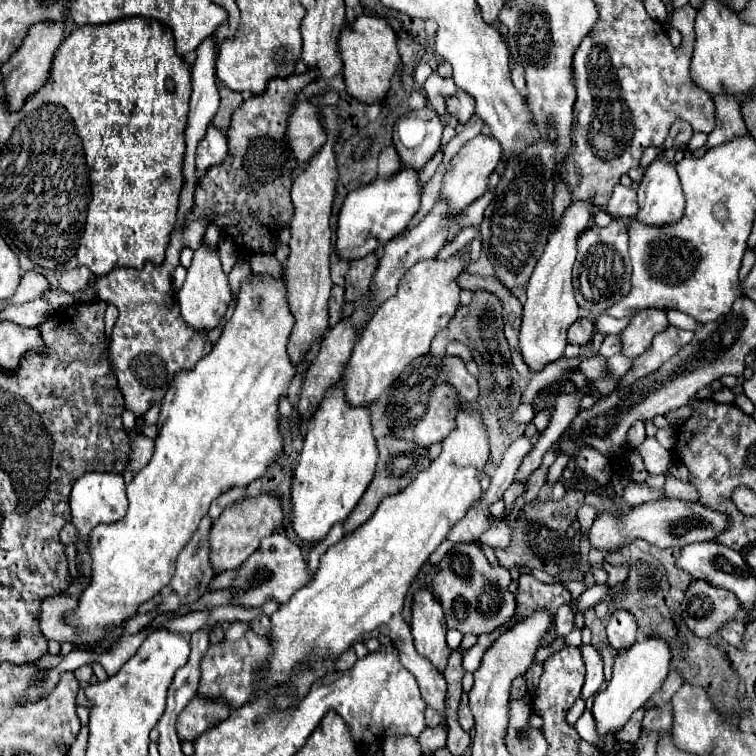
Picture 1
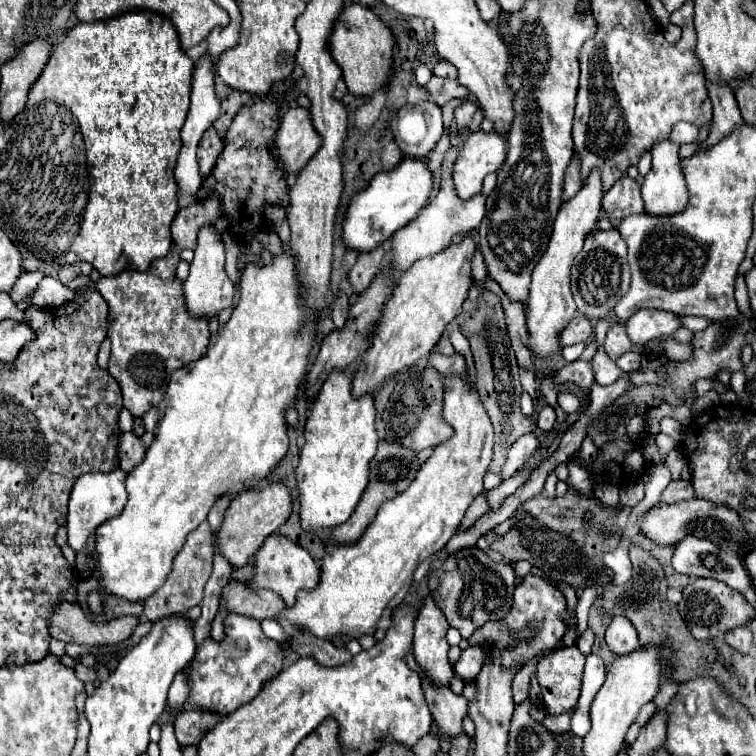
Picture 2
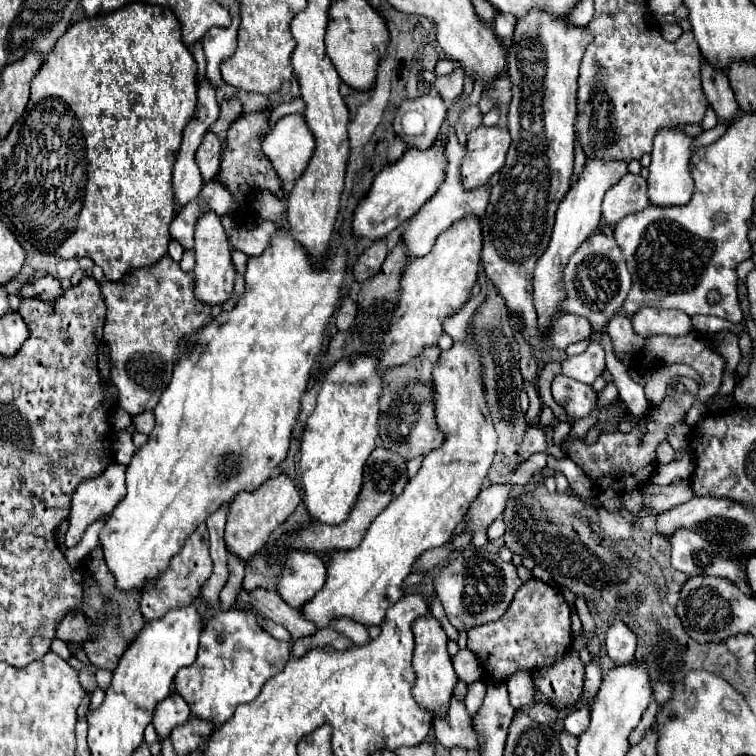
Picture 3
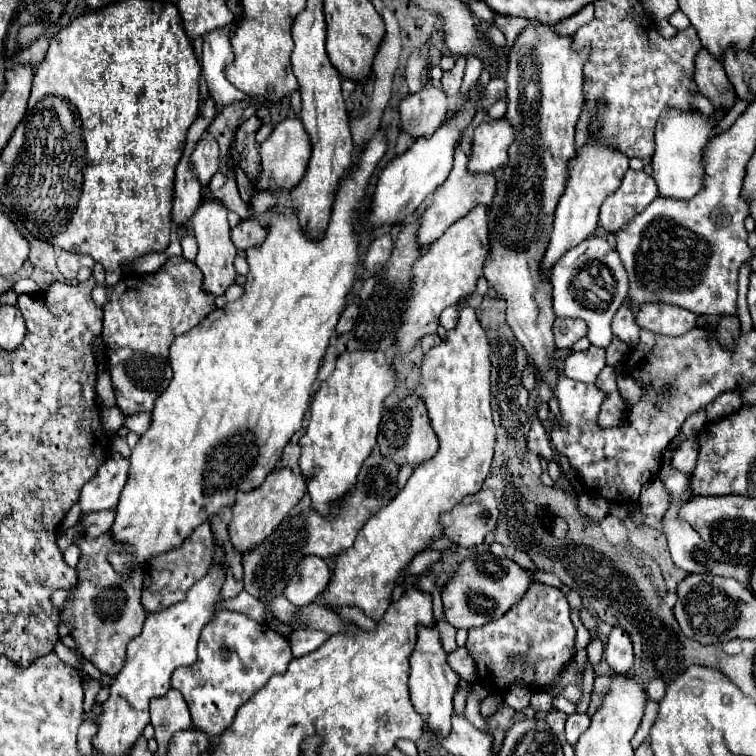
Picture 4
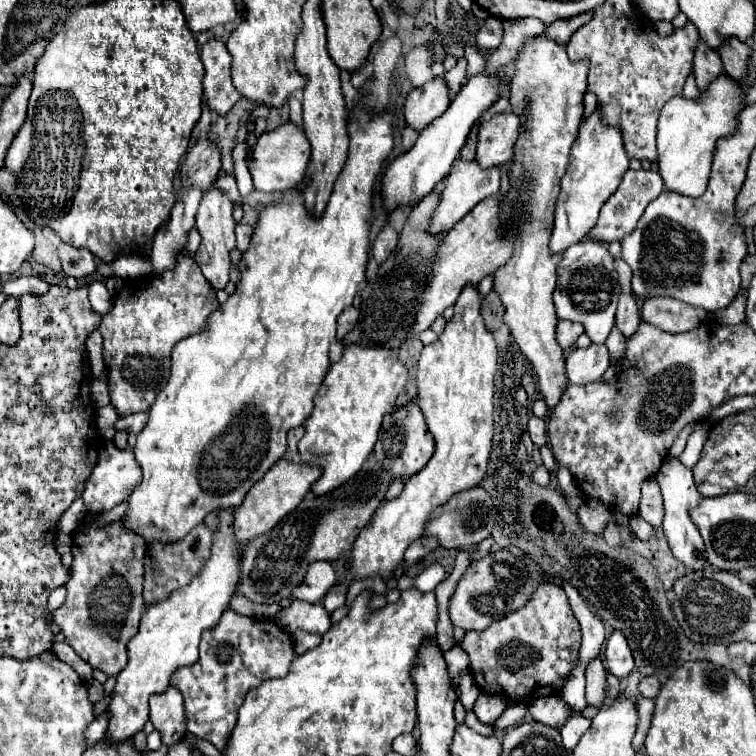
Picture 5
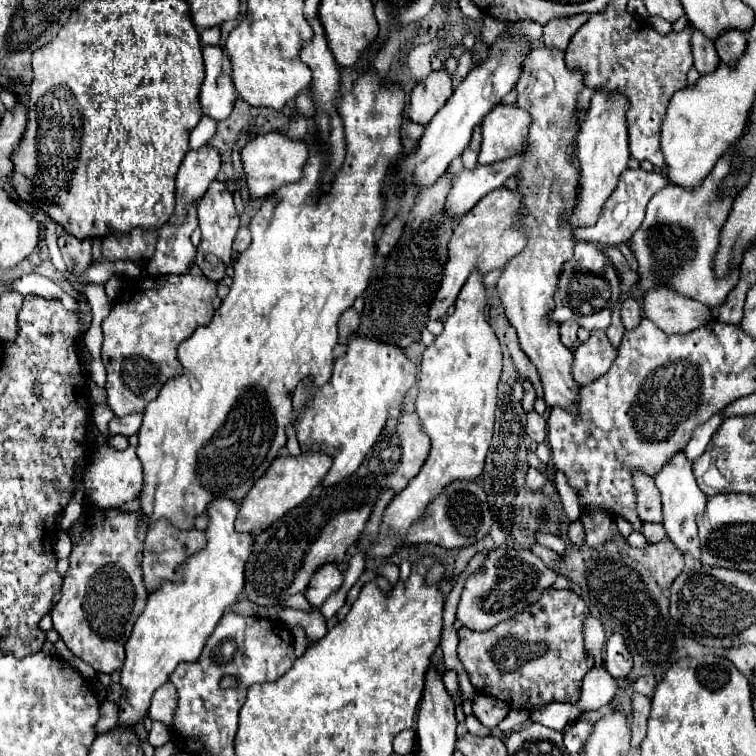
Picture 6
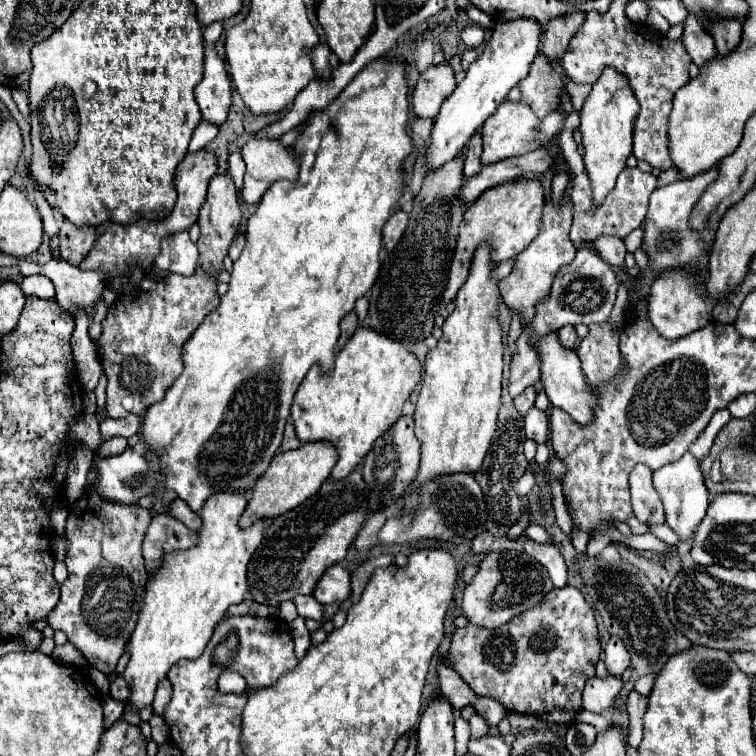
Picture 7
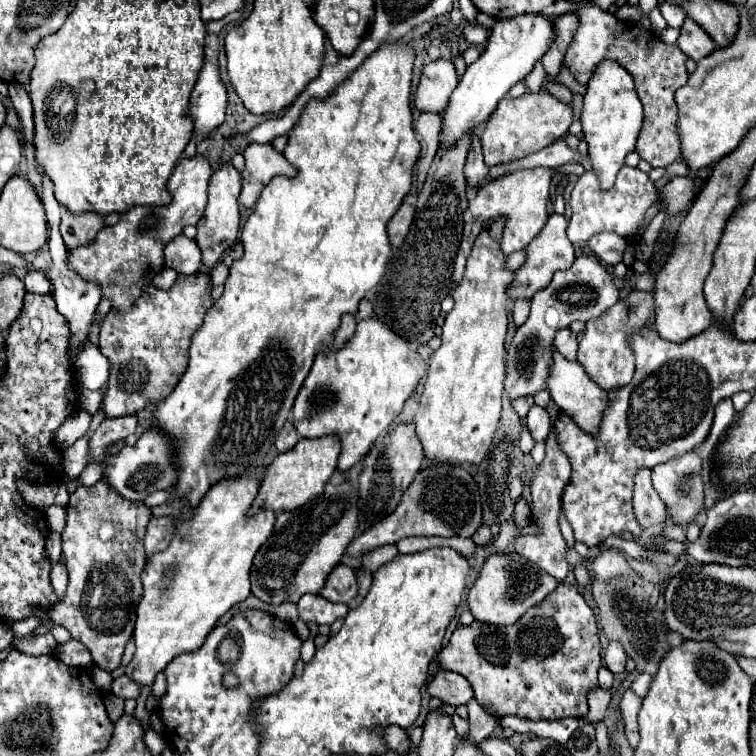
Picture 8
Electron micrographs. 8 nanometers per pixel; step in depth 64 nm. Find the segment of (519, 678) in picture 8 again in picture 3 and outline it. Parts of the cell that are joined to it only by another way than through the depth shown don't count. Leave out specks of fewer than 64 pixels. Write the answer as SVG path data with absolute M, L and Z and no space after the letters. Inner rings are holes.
M530 578L522 584L522 588L516 592L510 608L506 610L506 614L500 620L488 622L484 626L476 626L468 632L468 650L472 650L480 658L484 678L496 680L496 682L508 680L518 670L534 672L534 670L540 670L540 668L552 664L554 660L558 660L560 656L564 656L570 650L570 644L572 644L572 638L570 638L570 606L568 606L566 598L562 596L560 590L556 590L550 584L536 580L536 578Z

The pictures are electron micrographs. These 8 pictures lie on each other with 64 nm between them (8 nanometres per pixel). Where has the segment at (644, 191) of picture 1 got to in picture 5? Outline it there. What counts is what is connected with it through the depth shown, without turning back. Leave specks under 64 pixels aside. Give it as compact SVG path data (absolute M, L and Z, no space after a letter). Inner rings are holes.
M730 76L716 78L700 100L676 96L660 112L658 118L658 174L664 180L664 190L682 196L700 196L706 190L716 140L736 132L738 114L744 102L742 86Z

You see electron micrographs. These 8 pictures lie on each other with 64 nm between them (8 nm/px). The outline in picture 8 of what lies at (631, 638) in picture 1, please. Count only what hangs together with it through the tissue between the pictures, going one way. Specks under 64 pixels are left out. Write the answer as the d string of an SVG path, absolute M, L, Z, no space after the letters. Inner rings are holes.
M610 642L608 648L606 648L606 654L604 654L604 662L606 662L606 668L612 674L622 674L624 668L626 668L628 656L626 656L626 652L624 652L624 648L620 644Z

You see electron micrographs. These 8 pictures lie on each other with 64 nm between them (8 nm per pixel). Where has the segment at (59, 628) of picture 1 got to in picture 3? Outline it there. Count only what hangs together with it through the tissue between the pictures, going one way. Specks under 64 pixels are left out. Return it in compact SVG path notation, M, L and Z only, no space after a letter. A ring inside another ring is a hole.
M72 610L68 612L62 622L58 622L58 628L56 628L56 638L64 640L64 642L78 642L78 644L84 644L84 640L88 638L88 632L90 632L90 624L86 622L86 618L82 614L78 614L78 610Z

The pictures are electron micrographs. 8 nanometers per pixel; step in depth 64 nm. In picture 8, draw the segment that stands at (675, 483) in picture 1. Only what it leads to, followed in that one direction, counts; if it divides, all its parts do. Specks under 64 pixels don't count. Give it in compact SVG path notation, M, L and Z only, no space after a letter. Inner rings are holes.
M640 468L634 476L632 502L634 502L636 520L642 528L639 540L641 543L645 543L651 536L660 534L662 526L668 518L668 510L652 486L648 468Z

